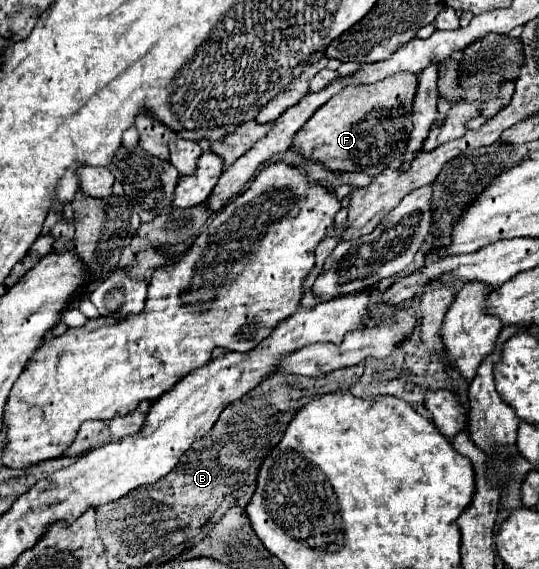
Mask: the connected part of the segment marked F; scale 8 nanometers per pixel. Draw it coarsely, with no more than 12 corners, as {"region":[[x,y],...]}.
{"region":[[417,75],[347,85],[293,149],[375,177],[405,153]]}

